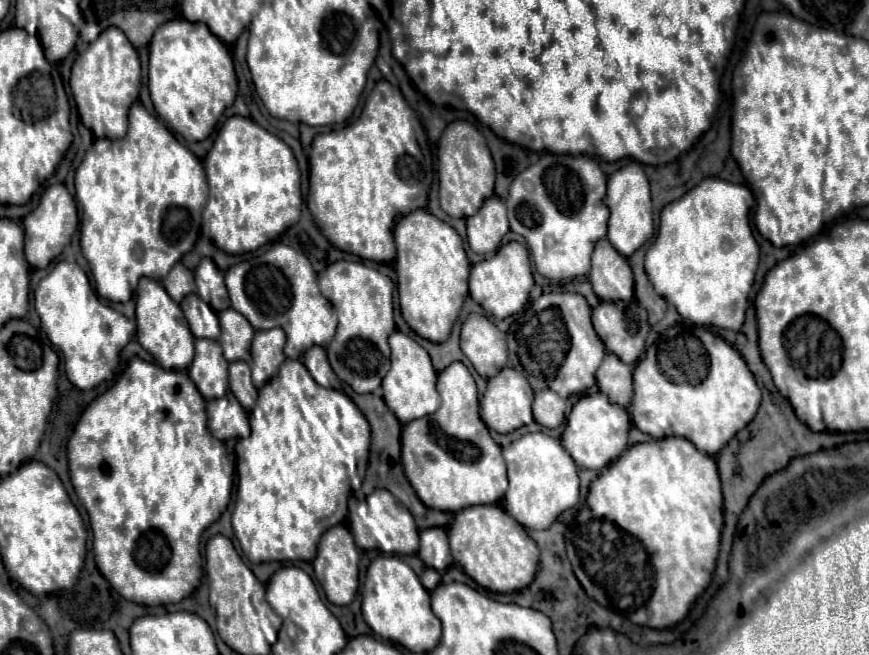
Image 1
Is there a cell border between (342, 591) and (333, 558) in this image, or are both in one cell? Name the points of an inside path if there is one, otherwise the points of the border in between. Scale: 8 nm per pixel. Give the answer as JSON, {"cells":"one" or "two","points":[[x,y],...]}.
{"cells":"one","points":[[342,586]]}

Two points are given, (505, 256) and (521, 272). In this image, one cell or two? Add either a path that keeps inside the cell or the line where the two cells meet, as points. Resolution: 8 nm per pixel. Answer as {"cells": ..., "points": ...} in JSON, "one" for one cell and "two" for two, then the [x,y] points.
{"cells":"one","points":[[515,263]]}

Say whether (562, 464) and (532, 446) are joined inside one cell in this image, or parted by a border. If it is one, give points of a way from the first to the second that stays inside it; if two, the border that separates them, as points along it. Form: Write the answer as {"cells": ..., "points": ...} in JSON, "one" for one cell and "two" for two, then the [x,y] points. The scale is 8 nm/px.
{"cells":"one","points":[[550,450]]}

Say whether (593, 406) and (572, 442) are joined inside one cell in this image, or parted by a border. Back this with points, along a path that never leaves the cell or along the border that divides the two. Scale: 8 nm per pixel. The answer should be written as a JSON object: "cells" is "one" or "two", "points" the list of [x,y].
{"cells":"one","points":[[598,423]]}

